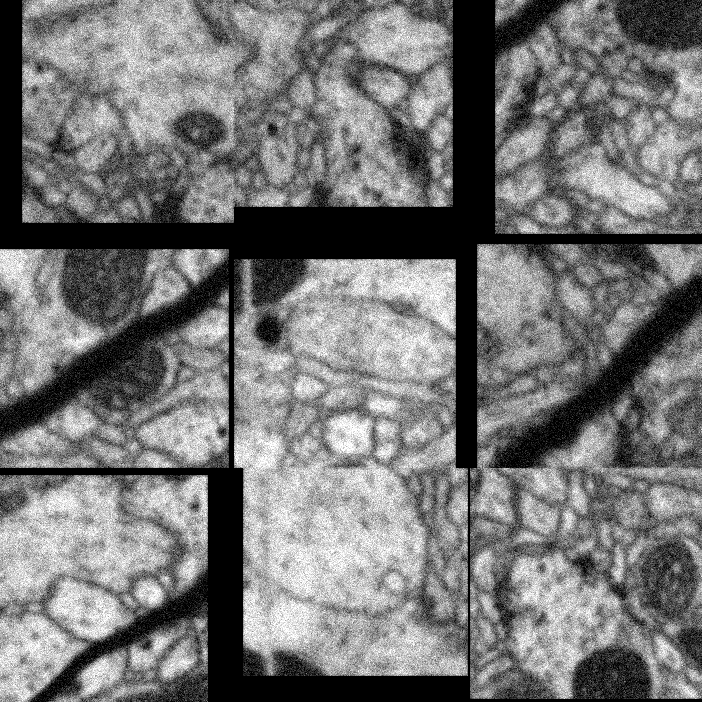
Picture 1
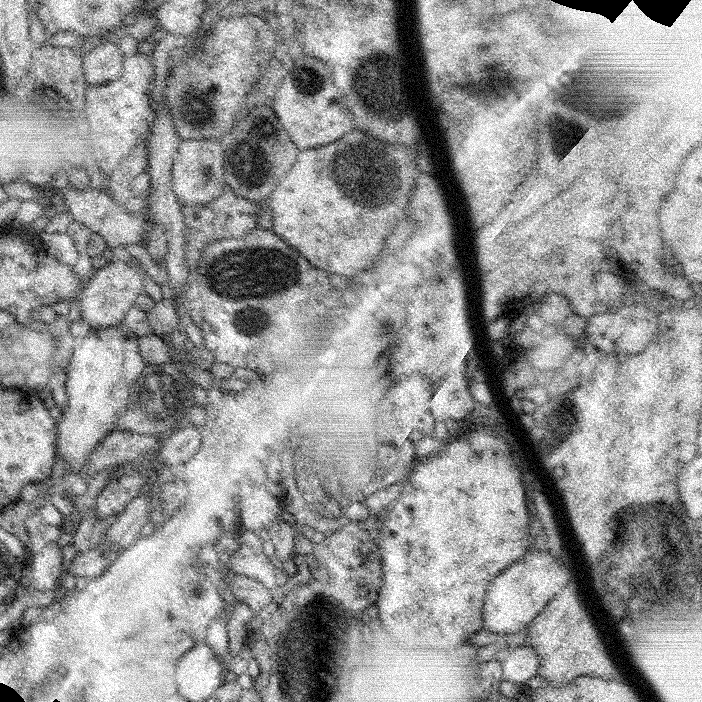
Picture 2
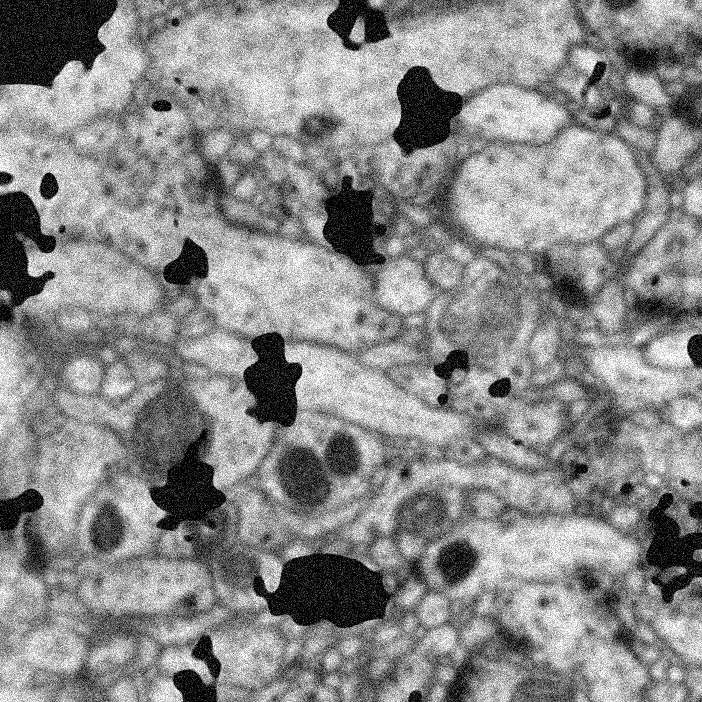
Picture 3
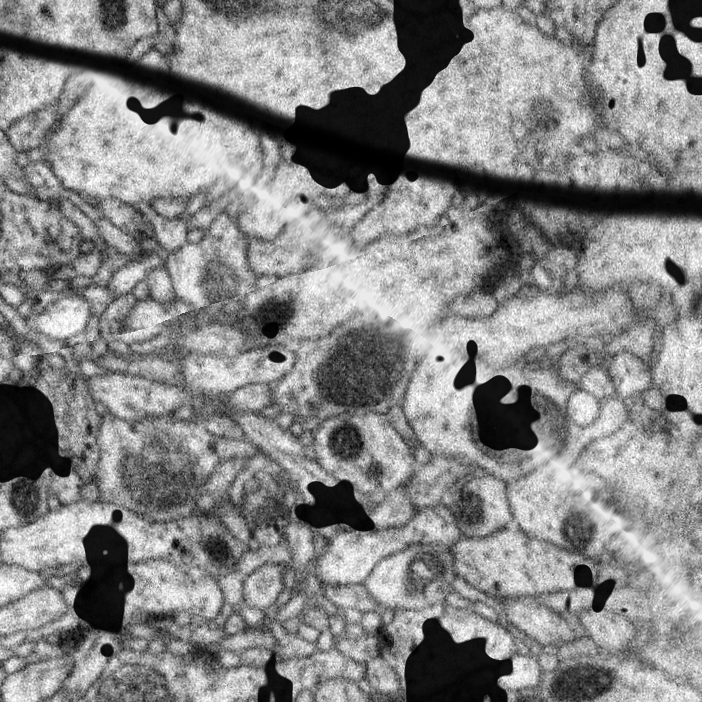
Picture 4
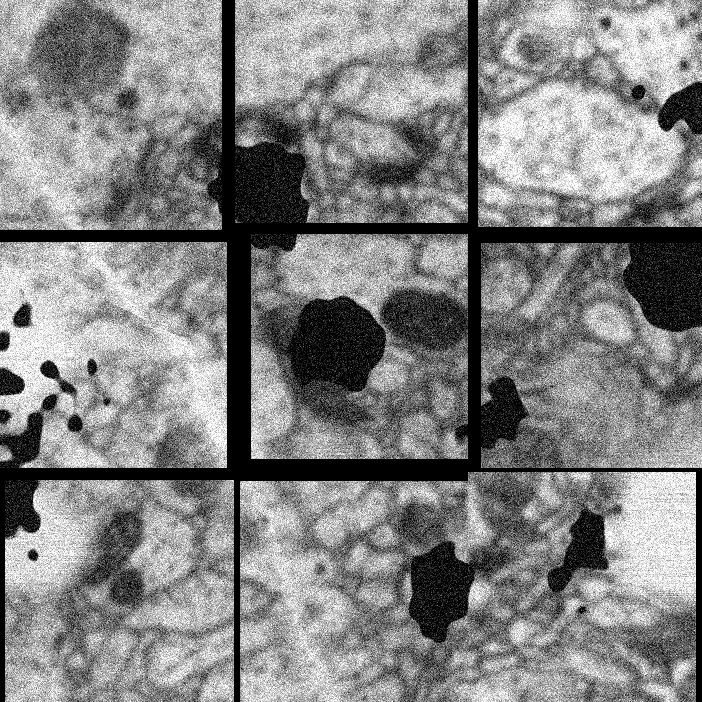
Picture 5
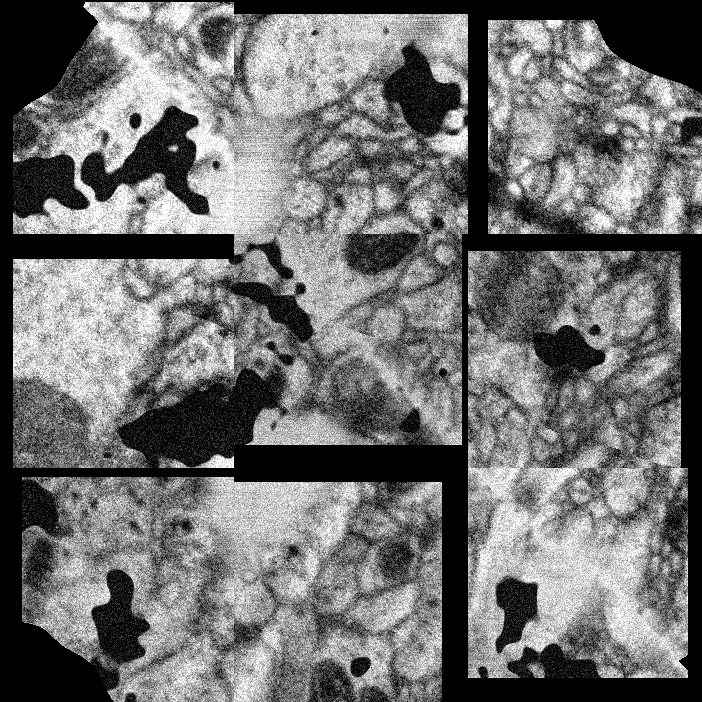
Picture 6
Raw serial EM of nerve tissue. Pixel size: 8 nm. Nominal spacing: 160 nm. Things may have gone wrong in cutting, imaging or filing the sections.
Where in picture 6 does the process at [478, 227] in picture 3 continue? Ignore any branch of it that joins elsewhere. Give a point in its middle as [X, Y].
[322, 41]

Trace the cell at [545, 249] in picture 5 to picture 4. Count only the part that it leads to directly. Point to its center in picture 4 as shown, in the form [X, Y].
[130, 221]

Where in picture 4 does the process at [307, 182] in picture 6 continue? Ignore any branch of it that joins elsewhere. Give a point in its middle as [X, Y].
[261, 219]

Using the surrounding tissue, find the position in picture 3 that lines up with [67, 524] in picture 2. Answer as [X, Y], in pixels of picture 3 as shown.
[603, 525]

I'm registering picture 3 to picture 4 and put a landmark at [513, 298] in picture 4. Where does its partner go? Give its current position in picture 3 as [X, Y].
[188, 308]

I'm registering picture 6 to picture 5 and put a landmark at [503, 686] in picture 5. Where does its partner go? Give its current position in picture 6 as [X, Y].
[665, 423]

